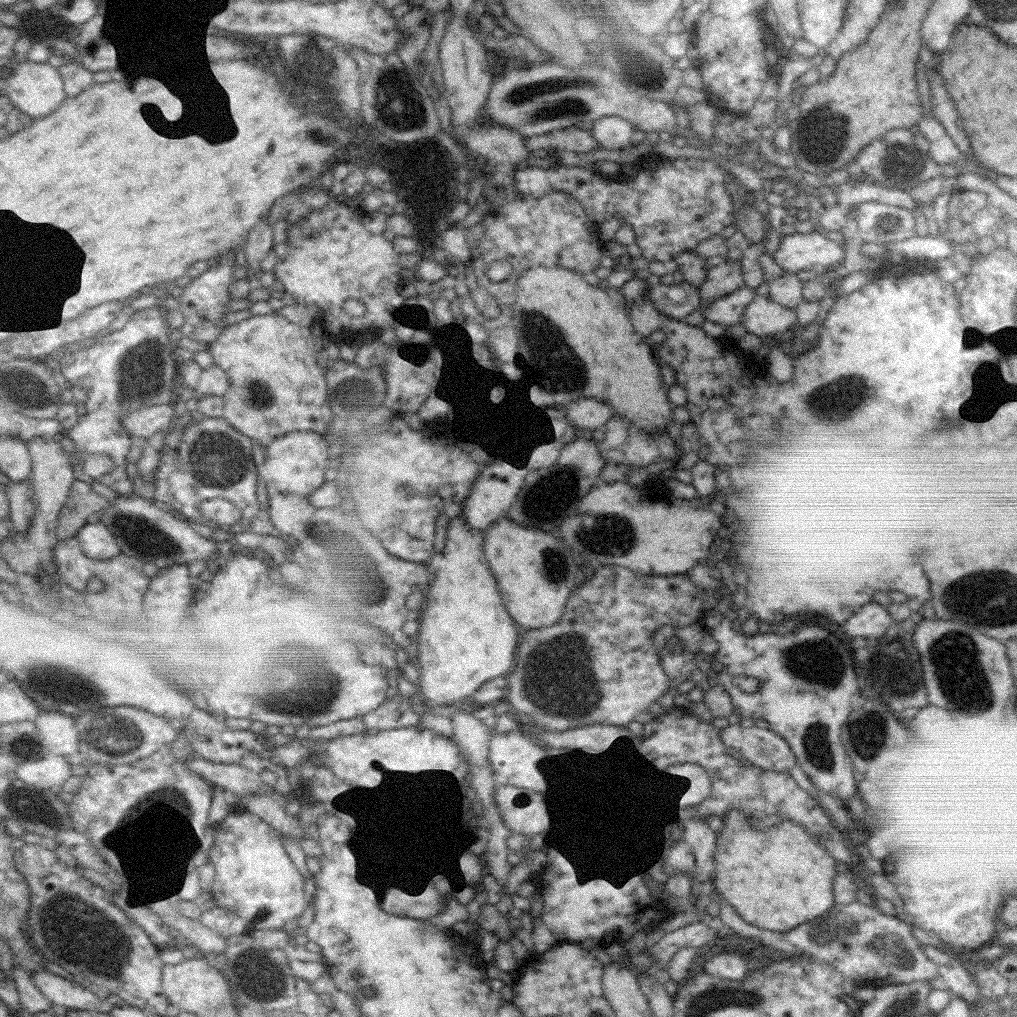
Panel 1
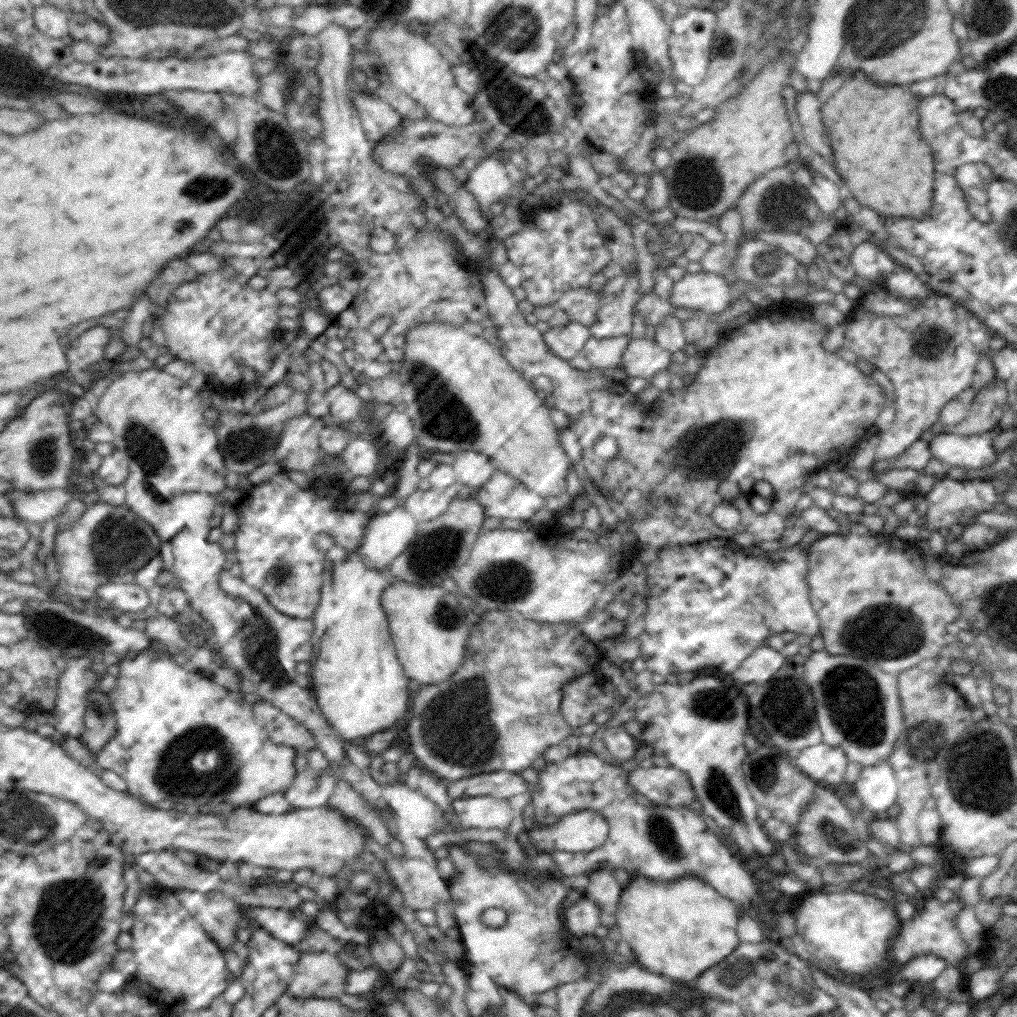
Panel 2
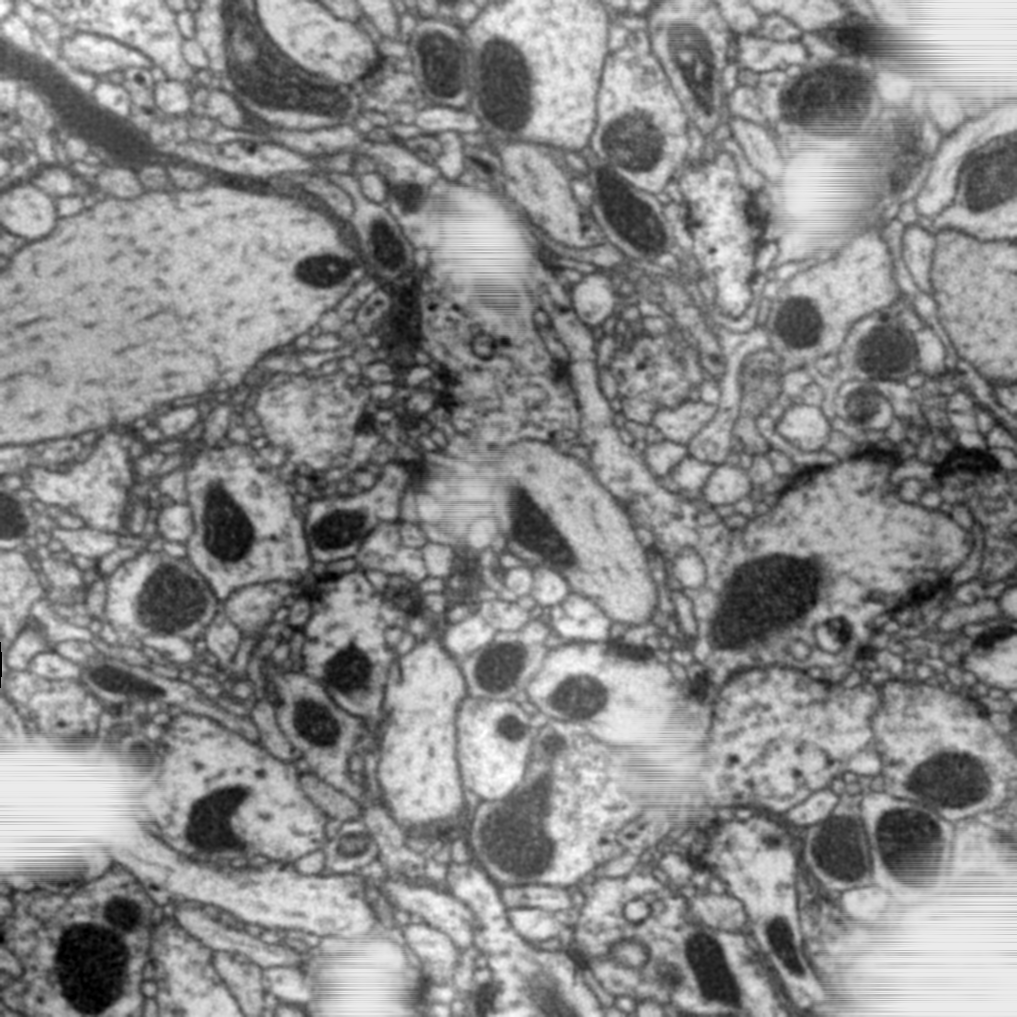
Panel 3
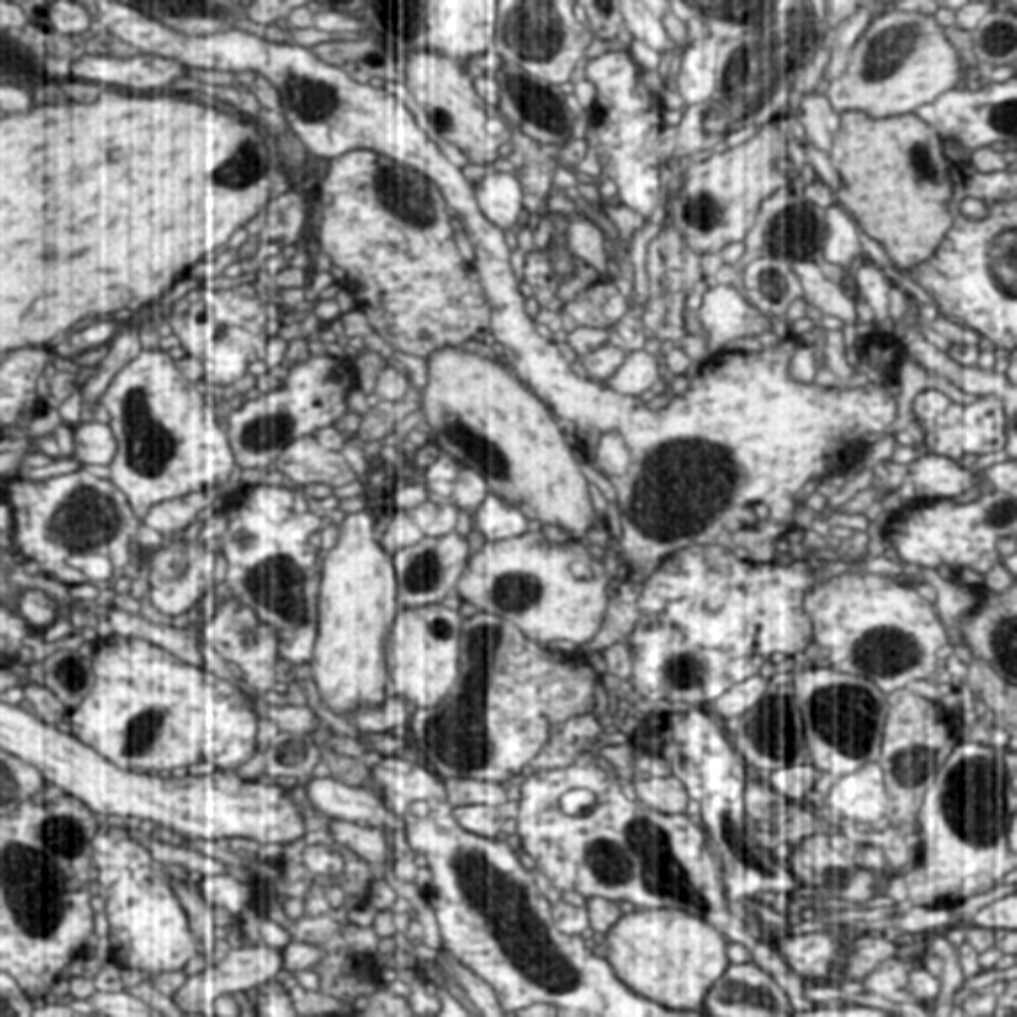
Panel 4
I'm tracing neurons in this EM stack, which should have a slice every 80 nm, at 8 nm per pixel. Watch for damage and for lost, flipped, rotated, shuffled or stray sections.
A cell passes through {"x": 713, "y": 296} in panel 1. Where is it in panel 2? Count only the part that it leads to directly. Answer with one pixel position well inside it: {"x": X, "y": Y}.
{"x": 614, "y": 319}

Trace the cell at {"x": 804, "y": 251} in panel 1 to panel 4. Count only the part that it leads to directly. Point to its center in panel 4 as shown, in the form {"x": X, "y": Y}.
{"x": 727, "y": 316}

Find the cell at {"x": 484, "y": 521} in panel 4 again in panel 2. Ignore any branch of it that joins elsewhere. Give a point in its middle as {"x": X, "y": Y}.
{"x": 504, "y": 497}

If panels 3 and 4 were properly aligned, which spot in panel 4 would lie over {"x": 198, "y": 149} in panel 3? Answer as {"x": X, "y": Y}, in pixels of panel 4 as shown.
{"x": 97, "y": 65}

